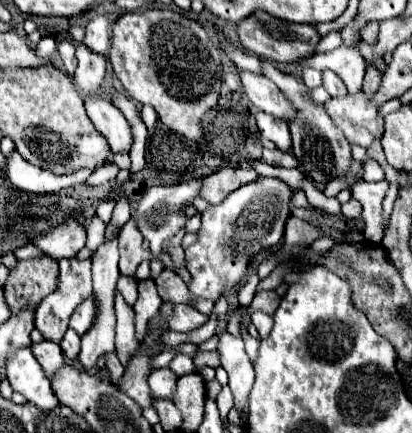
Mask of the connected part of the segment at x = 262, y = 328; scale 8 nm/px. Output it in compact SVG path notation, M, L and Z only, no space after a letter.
M255 311L255 313L251 315L251 321L253 321L253 325L257 327L259 337L267 335L267 333L271 331L271 327L273 327L273 317L271 317L271 315L265 315L263 311Z

